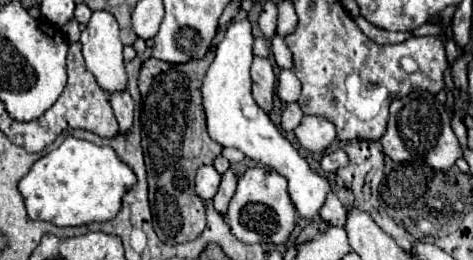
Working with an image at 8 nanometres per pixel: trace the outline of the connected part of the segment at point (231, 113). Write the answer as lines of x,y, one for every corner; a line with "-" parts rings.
239,20
231,24
225,32
225,38
217,46
215,60
203,80
203,106
207,114
209,136
221,146
239,148
247,158
253,158
255,162
261,162
283,174
289,180
289,196
293,206
297,208
297,214
305,220
313,220
319,216
319,210
323,208
325,198
331,192
331,184
309,168
307,160
299,154
299,150
275,128
269,116
253,100
249,78
249,66
253,60
251,48
253,34
249,20

